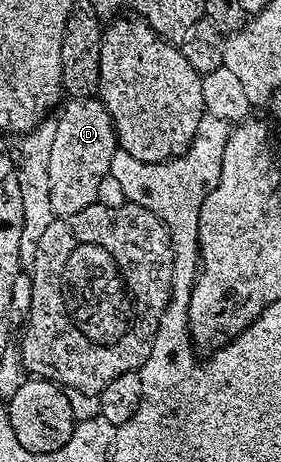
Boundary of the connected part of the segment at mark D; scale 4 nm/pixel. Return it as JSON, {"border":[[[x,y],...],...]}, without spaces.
{"border":[[[100,97],[85,98],[78,106],[69,106],[58,117],[58,128],[51,149],[51,208],[58,219],[70,218],[97,202],[99,186],[109,177],[109,165],[118,149],[113,117],[104,108]]]}

